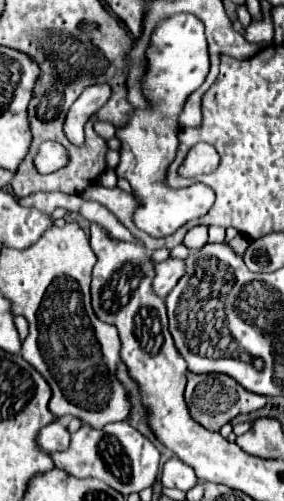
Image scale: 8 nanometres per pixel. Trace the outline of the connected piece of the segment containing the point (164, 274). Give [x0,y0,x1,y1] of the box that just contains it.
[154,258,186,298]

